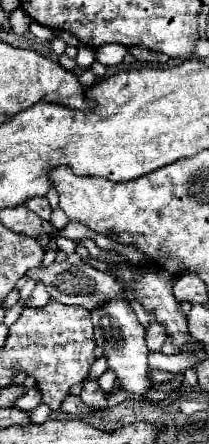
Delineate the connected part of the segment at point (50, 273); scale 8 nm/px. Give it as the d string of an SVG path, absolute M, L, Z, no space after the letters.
M67 261L65 263L53 263L53 265L45 267L45 269L37 267L33 271L27 271L27 279L45 281L51 299L55 299L59 303L69 303L69 305L79 303L87 311L93 311L93 309L109 303L109 299L113 299L113 295L125 297L125 289L121 287L121 283L111 273L99 271L99 269L91 267L91 265L71 265Z

